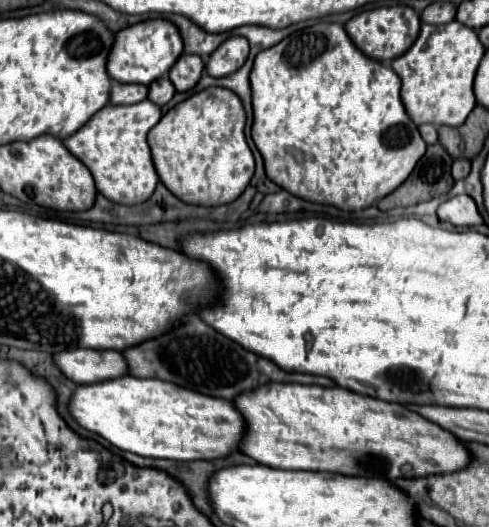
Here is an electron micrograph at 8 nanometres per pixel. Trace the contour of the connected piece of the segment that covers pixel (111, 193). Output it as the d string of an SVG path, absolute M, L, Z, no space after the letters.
M149 99L135 105L105 105L77 133L63 139L63 145L87 165L101 195L121 205L139 205L151 197L159 183L147 145L147 133L159 119L161 109Z

